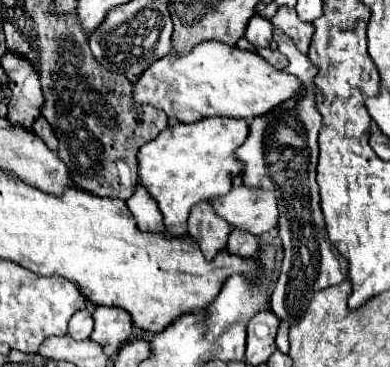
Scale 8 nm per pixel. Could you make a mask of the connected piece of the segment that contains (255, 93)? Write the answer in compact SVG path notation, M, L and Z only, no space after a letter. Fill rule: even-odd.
M218 40L196 44L190 52L170 52L146 68L134 86L134 108L152 104L164 110L168 118L178 118L184 124L198 122L210 116L254 118L270 112L282 100L296 96L302 88L296 76L270 66L252 50L240 50Z

